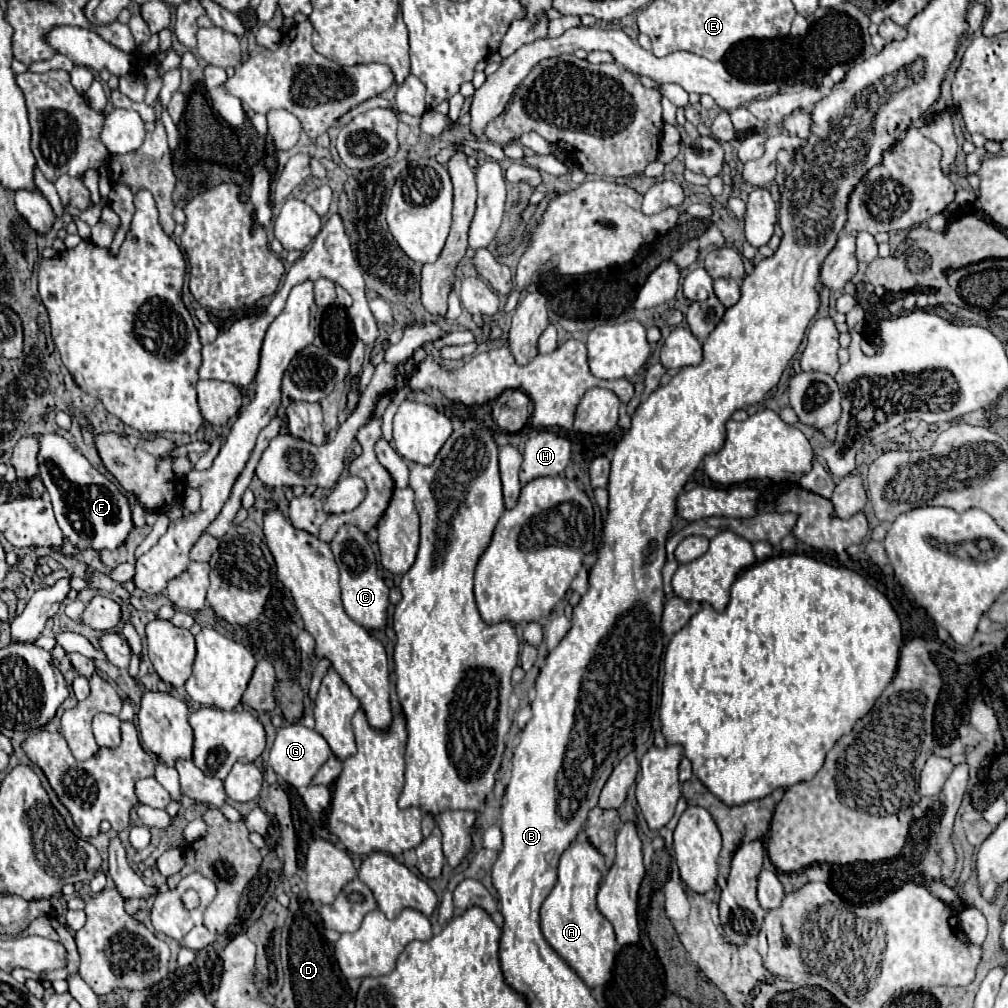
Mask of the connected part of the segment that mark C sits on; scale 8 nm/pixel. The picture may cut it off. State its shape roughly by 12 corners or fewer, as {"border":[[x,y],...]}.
{"border":[[357,525],[339,527],[329,545],[341,573],[347,615],[383,629],[389,587]]}

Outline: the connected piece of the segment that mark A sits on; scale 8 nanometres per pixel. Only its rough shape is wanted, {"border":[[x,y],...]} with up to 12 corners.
{"border":[[577,841],[541,907],[547,943],[591,989],[611,979],[613,925],[595,905],[603,855]]}

